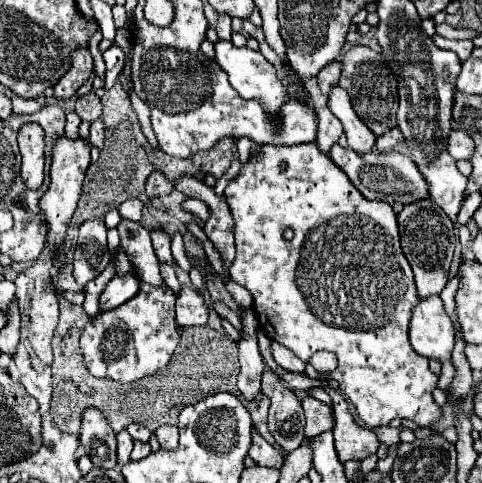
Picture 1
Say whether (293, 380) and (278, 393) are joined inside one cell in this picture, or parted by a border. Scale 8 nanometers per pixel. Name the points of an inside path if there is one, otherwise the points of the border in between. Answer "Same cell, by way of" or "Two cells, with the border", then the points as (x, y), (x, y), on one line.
Two cells, with the border (270, 369), (273, 369), (278, 378), (289, 389), (293, 390)

